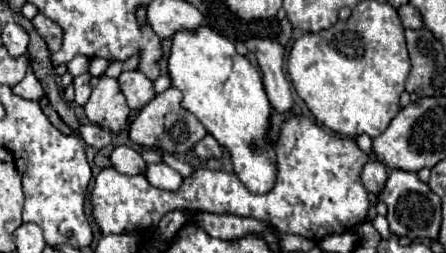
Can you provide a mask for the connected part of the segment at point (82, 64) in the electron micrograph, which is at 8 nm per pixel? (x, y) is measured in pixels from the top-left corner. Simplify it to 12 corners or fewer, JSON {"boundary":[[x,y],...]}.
{"boundary":[[75,56],[67,64],[71,76],[77,78],[89,70],[89,56]]}

